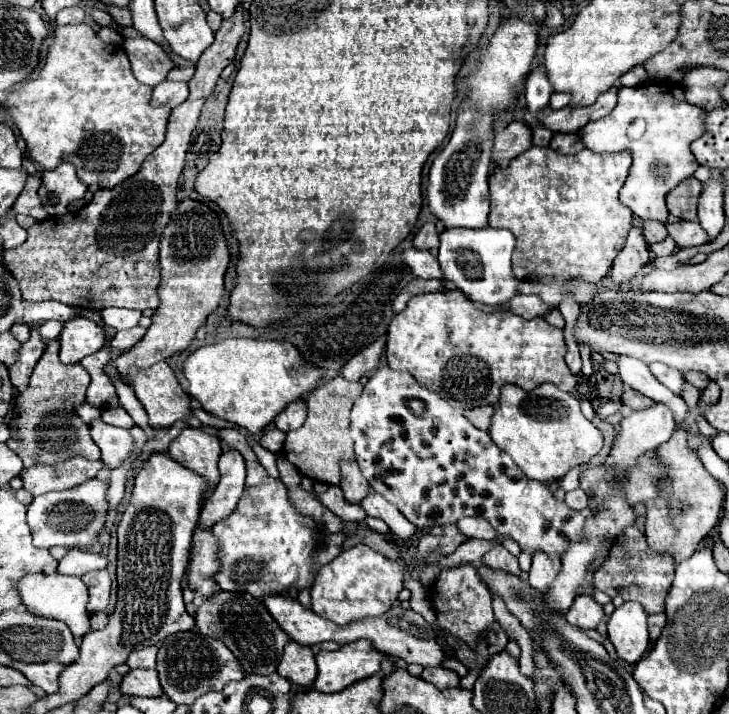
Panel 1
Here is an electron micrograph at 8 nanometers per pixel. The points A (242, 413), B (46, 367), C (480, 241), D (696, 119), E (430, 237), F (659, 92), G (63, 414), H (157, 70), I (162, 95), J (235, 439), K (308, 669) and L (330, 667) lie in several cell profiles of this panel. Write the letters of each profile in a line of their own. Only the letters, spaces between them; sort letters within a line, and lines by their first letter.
A
B G
C
D F
E
H
I
J
K
L

